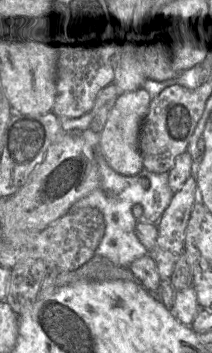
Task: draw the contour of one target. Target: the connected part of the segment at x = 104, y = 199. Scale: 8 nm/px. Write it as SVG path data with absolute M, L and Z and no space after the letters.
M97 155L97 162L100 173L100 184L98 188L78 200L72 206L71 210L75 211L92 207L98 209L103 214L106 229L97 247L96 257L115 266L128 268L134 260L148 253L135 234L138 219L132 214L133 205L139 204L143 208L143 214L140 220L154 224L170 204L174 192L168 184L168 172L157 174L142 169L136 175L124 176L113 170L102 155Z

